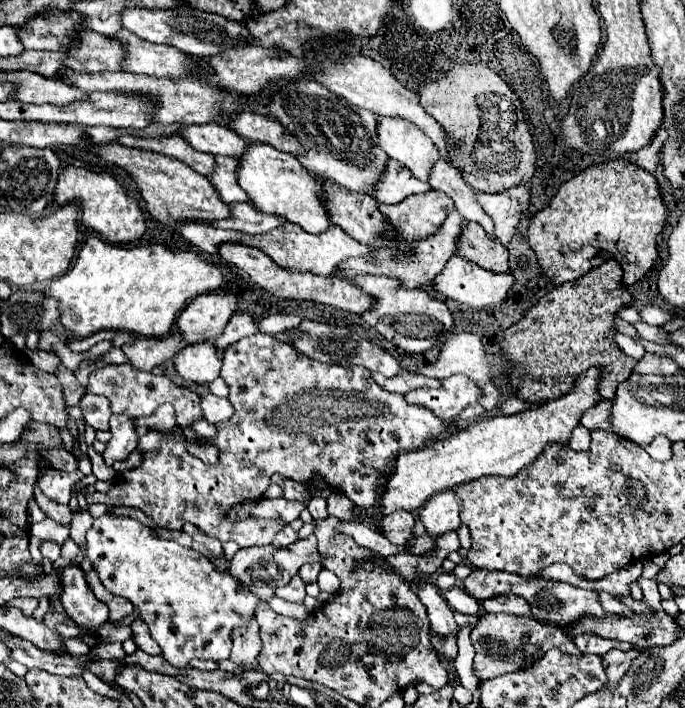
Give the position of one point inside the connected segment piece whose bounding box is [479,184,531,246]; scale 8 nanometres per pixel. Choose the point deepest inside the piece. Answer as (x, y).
(506, 208)

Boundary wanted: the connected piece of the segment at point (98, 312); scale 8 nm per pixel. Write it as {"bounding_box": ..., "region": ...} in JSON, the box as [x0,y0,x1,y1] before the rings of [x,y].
{"bounding_box":[49,236,223,338],"region":[[[91,236],[79,250],[73,270],[67,270],[57,282],[51,282],[49,296],[59,300],[61,324],[79,338],[91,336],[99,330],[129,330],[137,336],[167,336],[177,312],[203,292],[213,292],[221,286],[223,274],[215,264],[201,260],[189,250],[169,250],[163,244],[139,244],[139,246],[113,246],[101,238]]]}

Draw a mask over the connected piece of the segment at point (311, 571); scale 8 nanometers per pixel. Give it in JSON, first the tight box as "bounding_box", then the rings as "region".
{"bounding_box":[299,562,323,582],"region":[[[305,562],[305,564],[299,568],[299,572],[301,572],[301,578],[303,578],[305,582],[315,582],[321,568],[323,568],[323,566],[321,566],[319,562]]]}

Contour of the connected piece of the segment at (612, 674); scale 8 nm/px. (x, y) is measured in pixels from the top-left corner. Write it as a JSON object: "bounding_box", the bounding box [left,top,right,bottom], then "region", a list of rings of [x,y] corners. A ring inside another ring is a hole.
{"bounding_box":[603,650,639,686],"region":[[[609,650],[603,658],[605,662],[605,672],[609,674],[609,680],[605,682],[605,686],[615,686],[623,674],[627,672],[627,668],[631,666],[631,662],[637,658],[635,654],[639,654],[637,650],[629,650],[629,652],[623,652],[623,650]]]}

